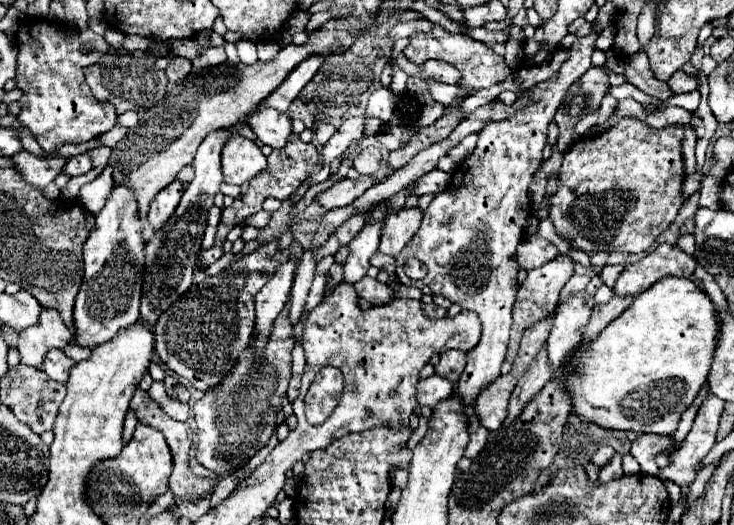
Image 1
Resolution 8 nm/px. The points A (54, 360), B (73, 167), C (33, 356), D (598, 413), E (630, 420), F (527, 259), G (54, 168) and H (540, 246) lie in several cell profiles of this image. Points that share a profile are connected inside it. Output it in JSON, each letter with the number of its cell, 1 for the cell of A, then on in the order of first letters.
{"A":1,"B":2,"C":3,"D":4,"E":4,"F":5,"G":6,"H":5}

